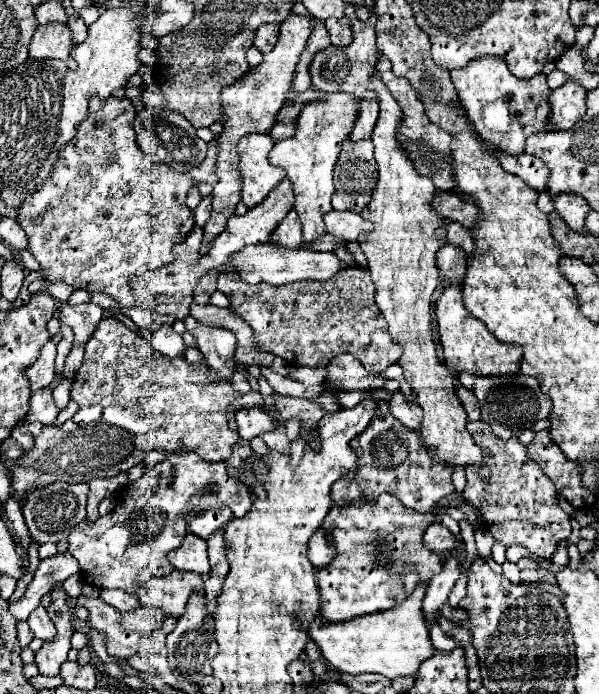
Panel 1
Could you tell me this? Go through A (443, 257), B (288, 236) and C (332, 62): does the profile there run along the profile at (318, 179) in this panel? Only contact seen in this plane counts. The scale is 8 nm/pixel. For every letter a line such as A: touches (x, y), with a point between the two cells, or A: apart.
A: apart
B: touches (300, 225)
C: touches (342, 91)

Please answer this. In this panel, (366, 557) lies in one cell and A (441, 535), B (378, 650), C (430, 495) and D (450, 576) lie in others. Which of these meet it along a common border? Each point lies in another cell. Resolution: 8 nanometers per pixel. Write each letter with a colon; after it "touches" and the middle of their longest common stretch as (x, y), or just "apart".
A: touches (424, 546)
B: touches (360, 615)
C: touches (395, 498)
D: touches (440, 570)

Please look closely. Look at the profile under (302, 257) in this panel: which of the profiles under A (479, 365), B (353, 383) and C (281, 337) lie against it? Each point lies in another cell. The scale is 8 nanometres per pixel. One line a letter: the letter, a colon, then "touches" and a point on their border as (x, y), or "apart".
A: apart
B: apart
C: touches (275, 285)

